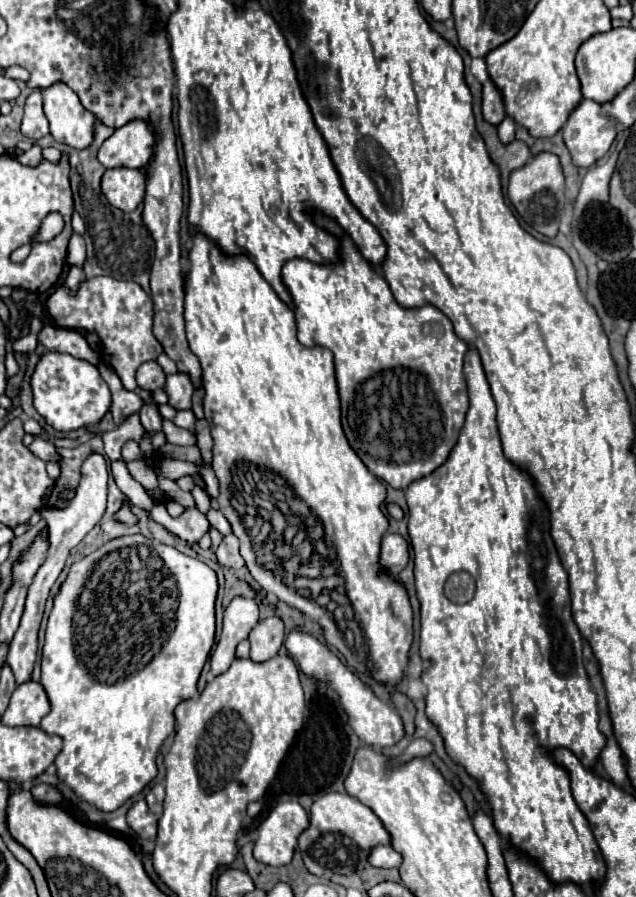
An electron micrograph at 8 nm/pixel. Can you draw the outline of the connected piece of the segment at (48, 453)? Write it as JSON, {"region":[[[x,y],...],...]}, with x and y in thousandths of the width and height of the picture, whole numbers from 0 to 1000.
{"region":[[[57,488],[47,497],[47,504],[53,504],[57,508],[63,508],[66,513],[91,513],[91,506],[88,506],[88,499],[85,499],[85,495],[82,493],[75,493],[75,491],[66,491],[66,488]]]}

